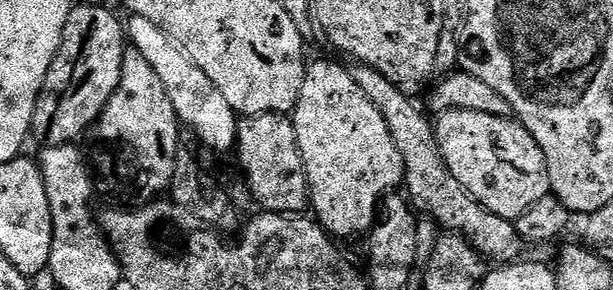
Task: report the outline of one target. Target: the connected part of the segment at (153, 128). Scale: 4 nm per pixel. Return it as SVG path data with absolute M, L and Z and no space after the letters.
M128 47L122 59L122 75L114 95L100 112L98 130L108 141L125 141L140 156L140 161L152 172L152 185L167 190L176 174L176 153L180 150L182 122L176 116L174 103L158 79L158 71L150 67L146 55Z

